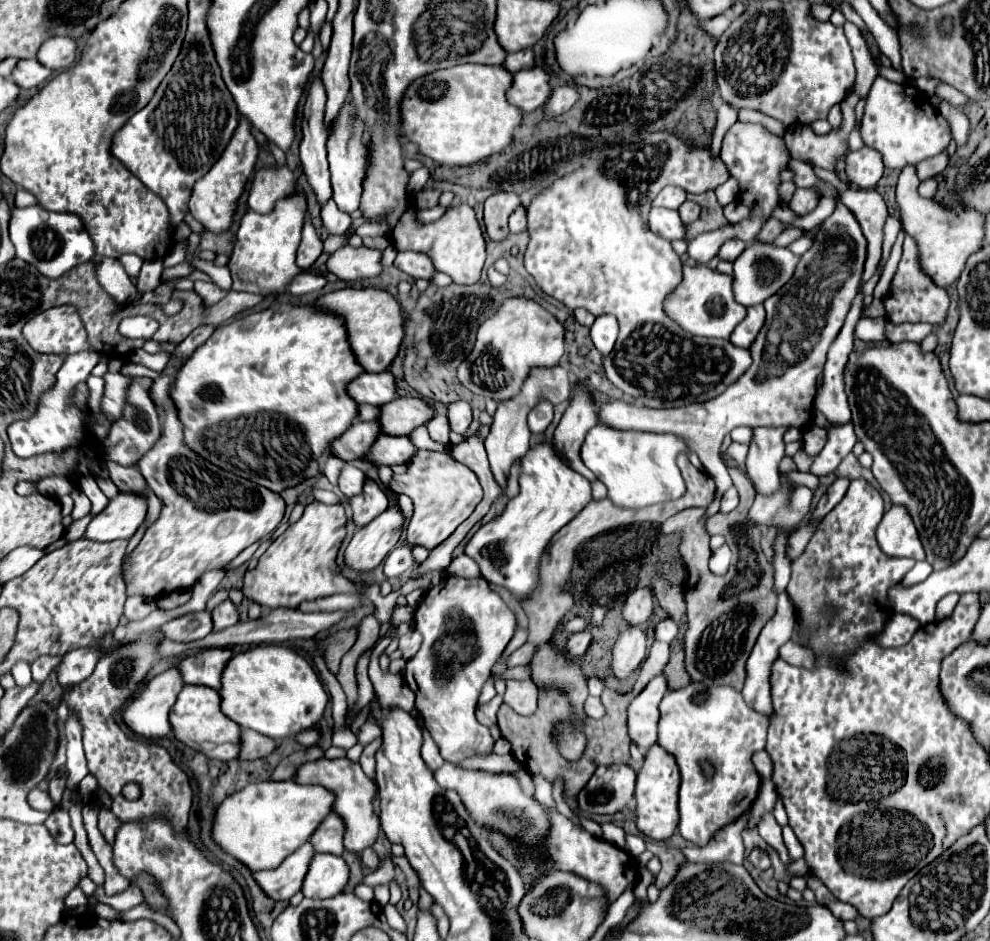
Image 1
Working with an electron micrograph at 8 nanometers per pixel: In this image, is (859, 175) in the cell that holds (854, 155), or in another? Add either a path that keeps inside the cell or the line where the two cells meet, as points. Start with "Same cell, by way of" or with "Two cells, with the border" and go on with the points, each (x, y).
Same cell, by way of (860, 165)

